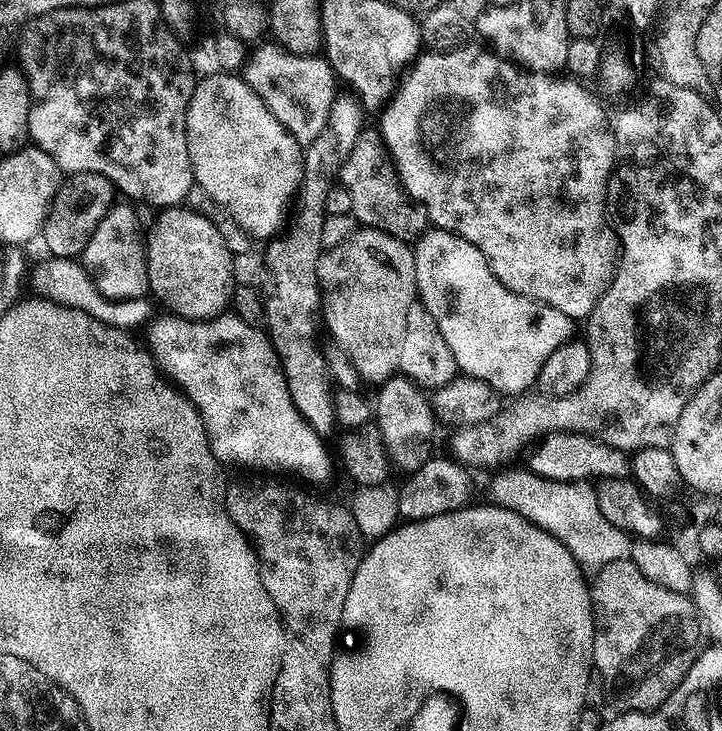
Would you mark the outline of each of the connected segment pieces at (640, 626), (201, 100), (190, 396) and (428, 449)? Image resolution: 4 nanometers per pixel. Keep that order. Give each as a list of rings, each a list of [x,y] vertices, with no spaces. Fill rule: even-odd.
[[[632,559],[612,561],[591,581],[592,621],[592,658],[595,671],[602,674],[605,689],[617,700],[626,712],[650,712],[660,707],[675,688],[688,676],[690,666],[699,658],[702,651],[702,621],[696,614],[691,599],[683,592],[665,590],[650,582],[634,566]]]
[[[213,71],[213,76],[201,75],[196,81],[190,106],[186,110],[186,146],[195,187],[206,190],[218,206],[222,206],[238,222],[238,226],[253,241],[273,239],[285,227],[290,209],[297,199],[304,169],[304,148],[274,118],[274,114],[258,98],[243,75]]]
[[[175,314],[157,315],[155,319],[147,325],[148,328],[148,344],[147,351],[152,355],[152,363],[157,369],[175,387],[184,393],[185,398],[192,403],[200,412],[200,417],[204,423],[205,430],[208,431],[208,441],[210,442],[210,450],[214,454],[214,458],[220,461],[221,465],[241,464],[242,467],[248,468],[244,470],[259,470],[264,474],[284,474],[280,472],[297,472],[304,480],[309,480],[312,484],[320,484],[332,472],[332,464],[334,468],[334,460],[328,457],[328,448],[325,437],[319,436],[312,428],[310,422],[296,409],[294,402],[290,398],[290,390],[286,386],[286,378],[280,370],[280,359],[276,356],[274,346],[269,341],[267,335],[257,325],[242,322],[242,318],[238,318],[234,314],[221,314],[213,316],[211,320],[187,320]]]
[[[394,375],[384,384],[379,385],[375,389],[376,400],[374,399],[374,422],[378,426],[378,430],[382,434],[382,442],[384,443],[384,453],[388,455],[389,465],[393,469],[396,468],[403,474],[411,474],[417,472],[420,467],[427,462],[433,455],[432,452],[432,435],[438,429],[438,421],[436,413],[433,412],[429,397],[426,395],[425,389],[419,388],[414,381],[408,379],[407,376]]]

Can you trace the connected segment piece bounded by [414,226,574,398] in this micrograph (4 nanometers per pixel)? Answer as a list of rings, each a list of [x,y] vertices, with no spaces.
[[[435,226],[421,232],[414,244],[414,266],[419,303],[434,314],[434,322],[438,322],[442,338],[446,338],[446,346],[450,346],[454,353],[457,369],[465,376],[486,382],[501,397],[515,398],[527,393],[530,386],[535,385],[536,369],[546,358],[550,358],[554,350],[558,350],[558,346],[573,339],[574,321],[571,318],[562,314],[562,310],[554,310],[554,306],[514,294],[514,290],[502,286],[494,270],[490,270],[482,250],[466,242],[456,232],[447,232]]]

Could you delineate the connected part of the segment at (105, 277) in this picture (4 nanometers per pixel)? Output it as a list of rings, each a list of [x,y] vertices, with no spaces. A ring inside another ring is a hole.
[[[128,202],[113,203],[94,234],[90,234],[90,242],[86,242],[82,253],[82,263],[94,286],[111,300],[138,300],[149,295],[146,236],[142,228],[140,232],[140,220],[131,207],[135,208]]]

